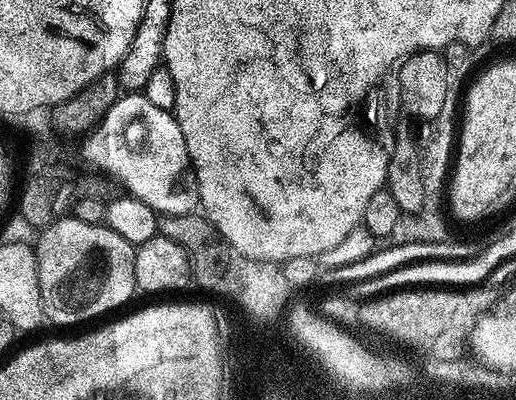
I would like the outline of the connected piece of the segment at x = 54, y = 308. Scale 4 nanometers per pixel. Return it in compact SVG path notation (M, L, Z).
M63 215L38 237L39 242L34 242L33 248L43 312L48 322L79 325L121 308L131 296L136 296L136 246L121 239L121 235L107 228L106 224L94 225L74 215Z

